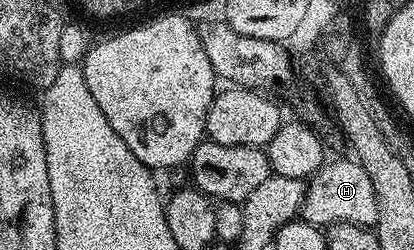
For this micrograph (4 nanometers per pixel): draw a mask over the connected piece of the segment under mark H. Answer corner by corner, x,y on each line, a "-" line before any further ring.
357,160
334,161
323,164
322,168
309,178
306,186
306,198
300,212
301,220
309,225
325,227
335,225
338,221
356,223
367,227
377,226
378,208
376,207
376,191
372,191
372,179
368,179
368,171
359,165

